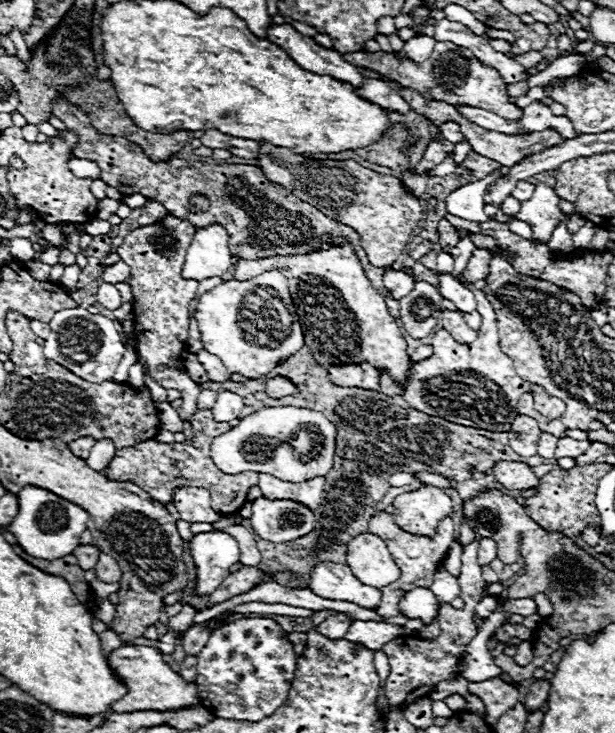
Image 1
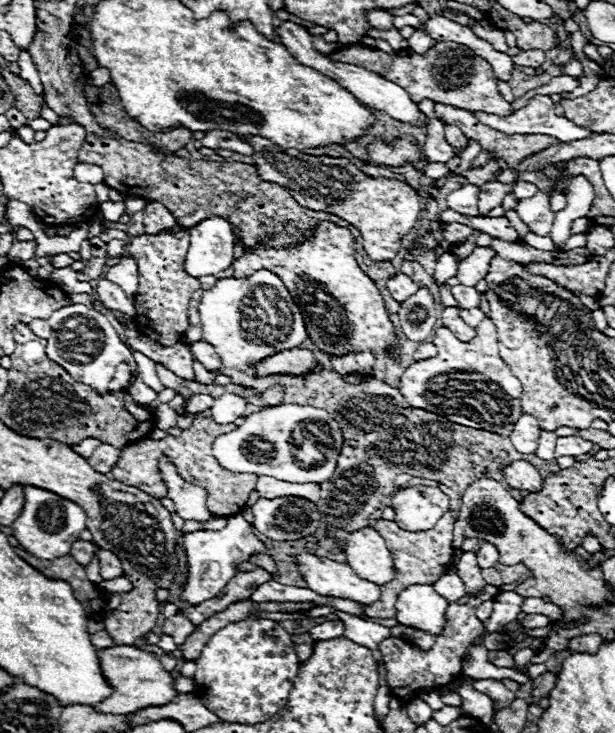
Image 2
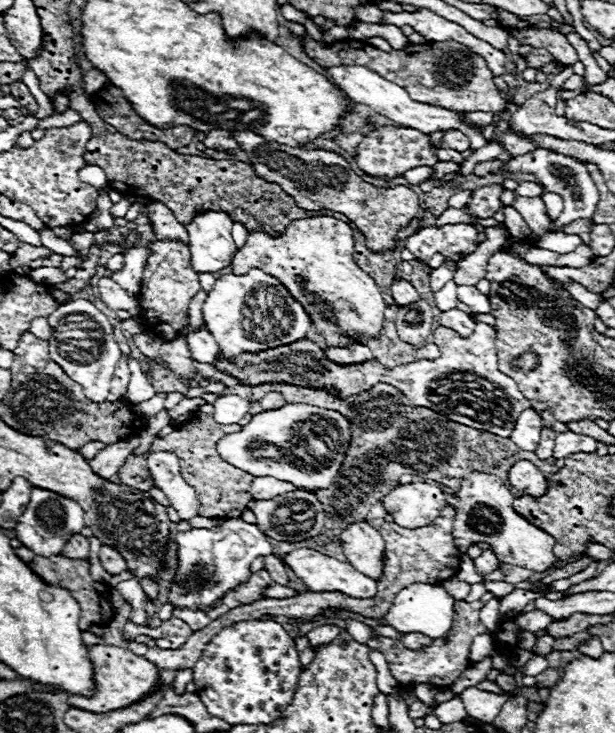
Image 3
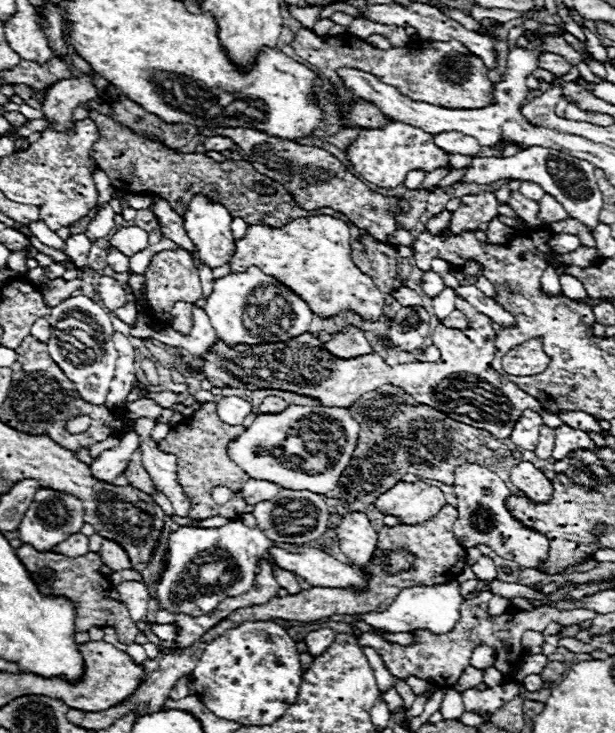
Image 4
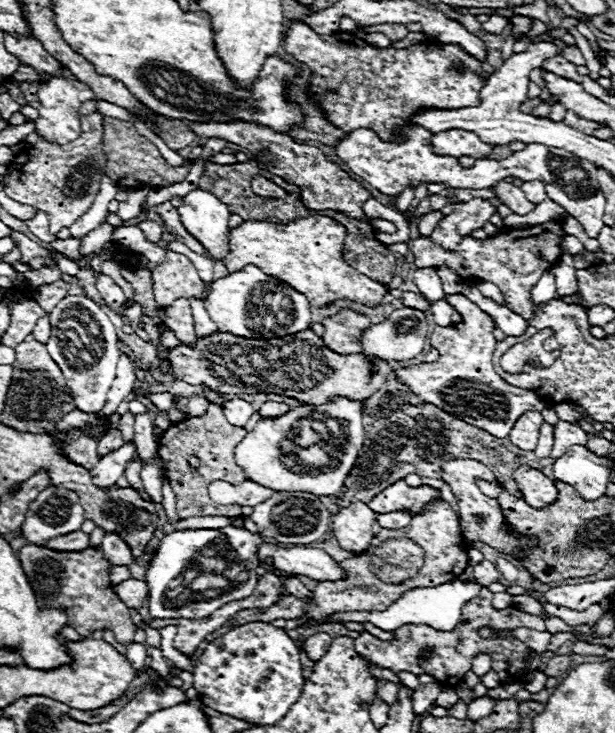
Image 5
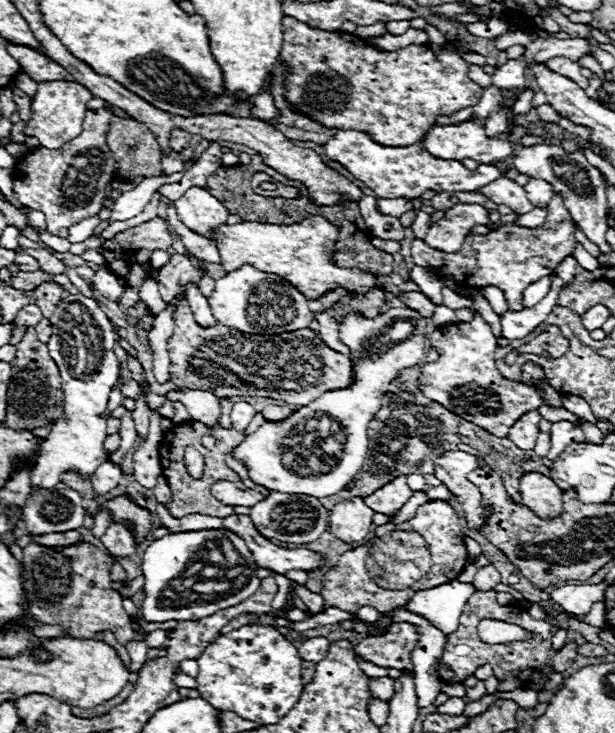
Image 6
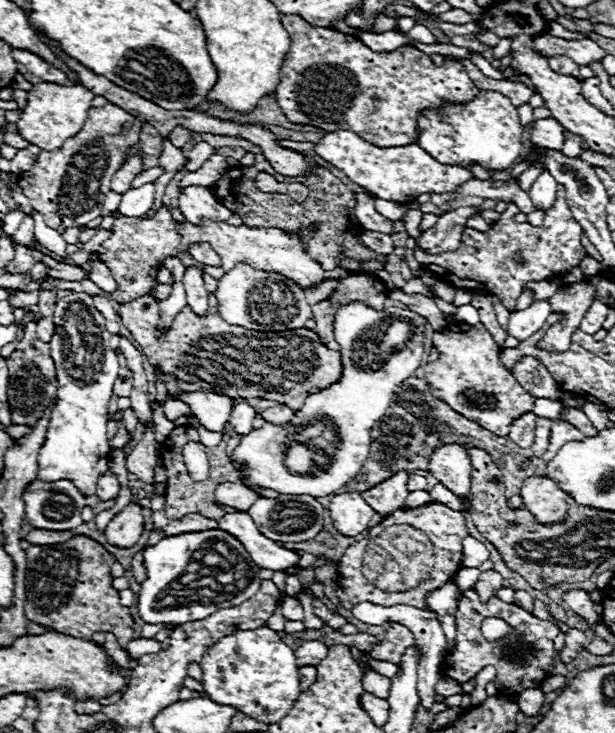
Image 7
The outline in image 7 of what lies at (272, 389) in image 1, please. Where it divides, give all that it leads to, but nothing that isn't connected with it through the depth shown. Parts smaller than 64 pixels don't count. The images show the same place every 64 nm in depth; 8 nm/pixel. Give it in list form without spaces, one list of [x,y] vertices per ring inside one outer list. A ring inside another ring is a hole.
[[[280,404],[280,406],[274,406],[274,408],[266,408],[260,416],[270,424],[288,424],[288,420],[294,416],[294,410]]]

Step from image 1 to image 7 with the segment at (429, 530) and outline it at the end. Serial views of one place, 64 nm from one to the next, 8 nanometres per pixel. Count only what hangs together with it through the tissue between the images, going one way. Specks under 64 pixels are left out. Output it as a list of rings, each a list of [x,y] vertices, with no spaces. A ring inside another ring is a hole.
[[[404,470],[396,472],[394,476],[386,478],[384,482],[380,482],[380,484],[372,486],[370,490],[364,490],[362,492],[364,500],[368,500],[368,504],[380,516],[388,516],[396,508],[402,508],[408,494],[410,492],[406,490],[406,472]]]

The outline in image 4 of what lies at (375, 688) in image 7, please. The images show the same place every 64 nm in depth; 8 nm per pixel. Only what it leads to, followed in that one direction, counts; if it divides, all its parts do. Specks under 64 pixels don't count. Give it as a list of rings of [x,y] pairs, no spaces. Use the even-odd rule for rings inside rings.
[[[388,688],[386,692],[382,692],[382,700],[388,704],[390,710],[396,710],[396,708],[402,704],[402,698],[400,698],[400,694],[396,692],[396,688]]]

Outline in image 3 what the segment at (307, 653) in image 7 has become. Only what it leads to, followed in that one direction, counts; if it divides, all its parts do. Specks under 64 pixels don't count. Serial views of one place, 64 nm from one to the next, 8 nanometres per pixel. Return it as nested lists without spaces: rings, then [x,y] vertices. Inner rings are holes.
[[[326,624],[326,626],[320,626],[320,628],[310,630],[310,632],[306,634],[306,638],[308,638],[310,646],[316,650],[316,648],[320,648],[320,646],[324,646],[324,644],[330,644],[338,634],[340,634],[340,628],[338,628],[338,626]]]

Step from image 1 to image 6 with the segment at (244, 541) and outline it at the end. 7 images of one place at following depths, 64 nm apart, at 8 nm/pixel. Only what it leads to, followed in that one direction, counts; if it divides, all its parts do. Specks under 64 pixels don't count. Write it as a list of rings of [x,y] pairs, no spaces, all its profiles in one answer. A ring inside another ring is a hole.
[[[300,584],[296,586],[296,594],[302,598],[302,602],[310,608],[312,614],[320,614],[324,610],[324,598],[320,594],[314,594],[314,592],[310,592],[308,588],[304,588]]]

